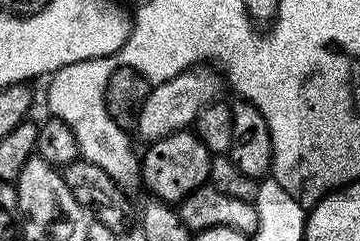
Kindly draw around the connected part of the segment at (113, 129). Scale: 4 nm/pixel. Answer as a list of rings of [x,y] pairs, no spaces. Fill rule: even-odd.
[[[97,57],[87,61],[77,61],[64,66],[49,78],[50,90],[46,93],[46,101],[50,104],[50,113],[55,118],[70,125],[75,133],[76,143],[81,160],[94,163],[107,170],[116,170],[122,155],[122,137],[124,131],[105,116],[106,104],[104,91],[108,87],[108,79],[116,68],[114,57]]]

